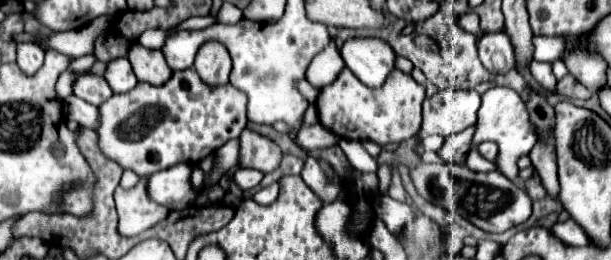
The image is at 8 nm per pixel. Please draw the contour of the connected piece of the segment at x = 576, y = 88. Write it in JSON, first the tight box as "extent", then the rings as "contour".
{"extent":[556,74,592,100],"contour":[[[572,74],[564,76],[564,78],[556,84],[556,92],[562,94],[562,96],[568,96],[568,98],[582,98],[582,100],[590,98],[590,94],[592,94],[588,88],[584,88],[584,84],[580,84],[578,80],[574,80]]]}

